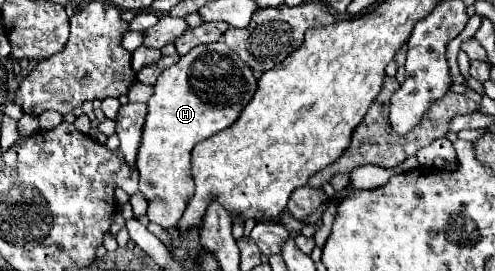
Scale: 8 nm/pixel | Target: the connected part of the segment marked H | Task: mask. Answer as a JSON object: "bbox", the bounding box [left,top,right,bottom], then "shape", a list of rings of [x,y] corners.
{"bbox":[137,42,257,228],"shape":[[[225,42],[195,46],[181,56],[177,64],[163,70],[153,86],[153,96],[147,102],[147,118],[137,150],[139,190],[145,194],[149,208],[147,218],[163,228],[175,228],[189,194],[193,180],[189,174],[191,150],[201,140],[229,128],[253,98],[257,80],[249,66],[231,52]]]}

